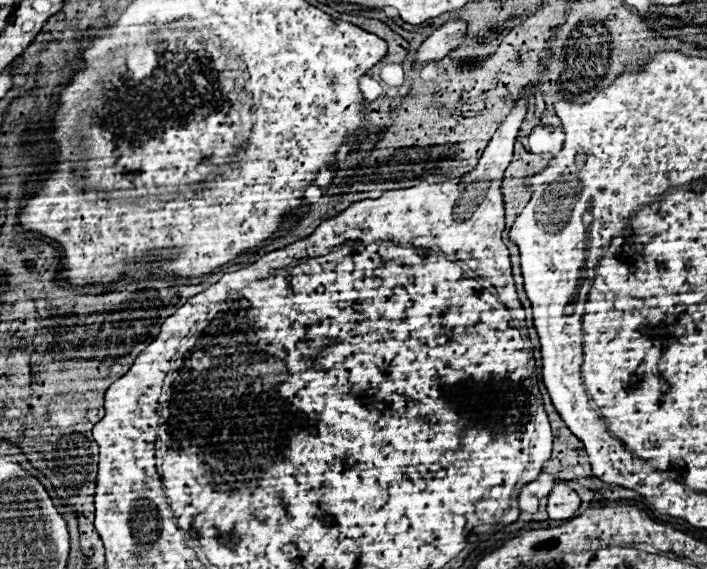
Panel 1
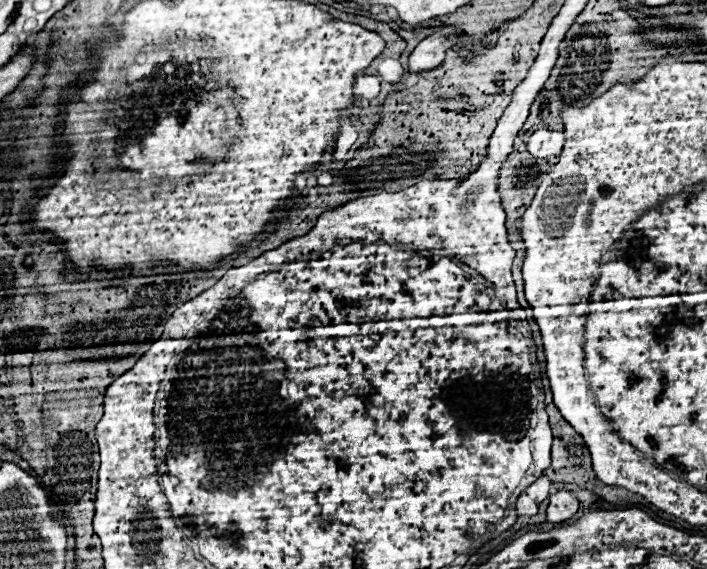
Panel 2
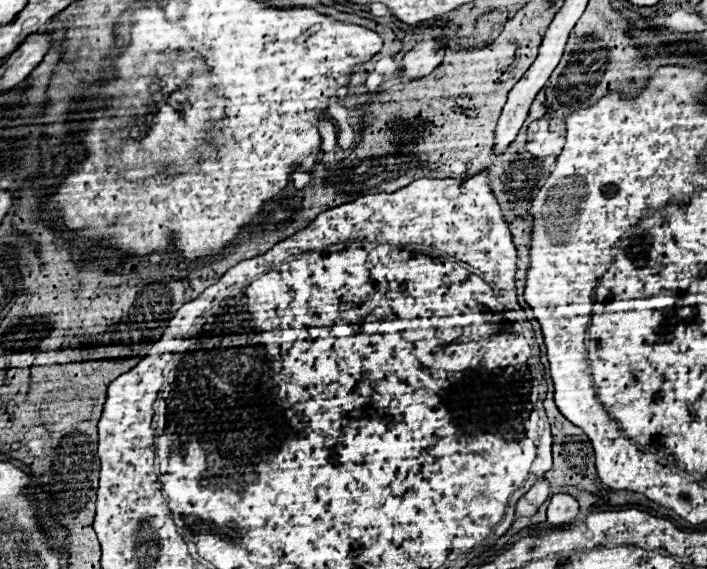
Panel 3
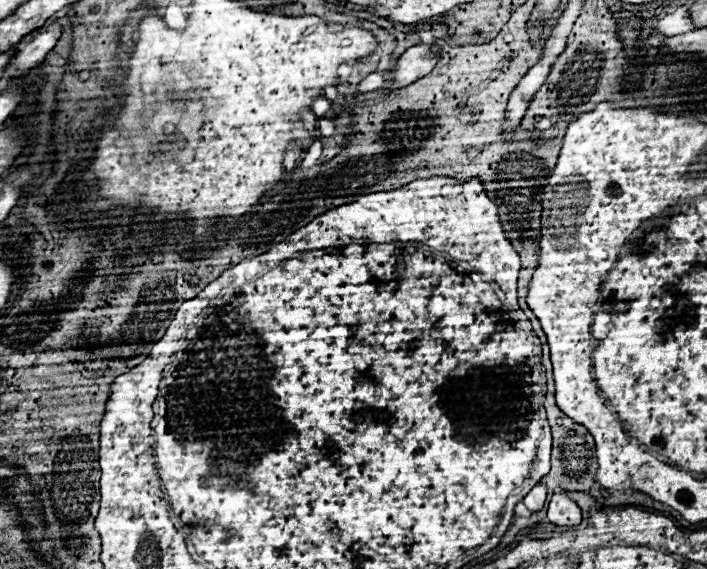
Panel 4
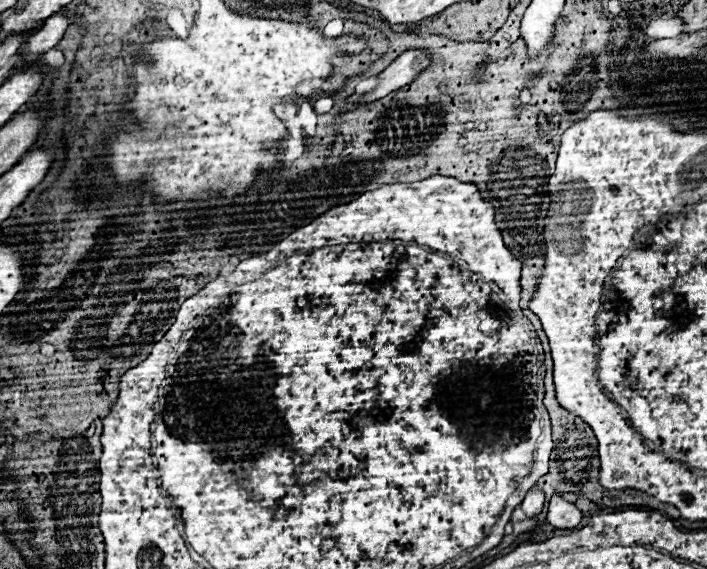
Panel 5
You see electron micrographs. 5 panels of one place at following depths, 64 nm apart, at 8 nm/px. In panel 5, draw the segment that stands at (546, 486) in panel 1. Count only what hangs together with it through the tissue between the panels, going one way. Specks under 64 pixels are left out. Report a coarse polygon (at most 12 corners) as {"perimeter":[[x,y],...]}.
{"perimeter":[[528,492],[522,506],[526,518],[542,512],[544,494]]}

